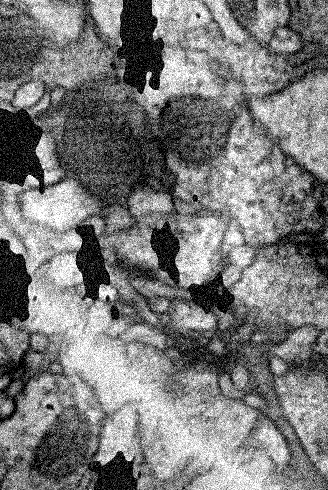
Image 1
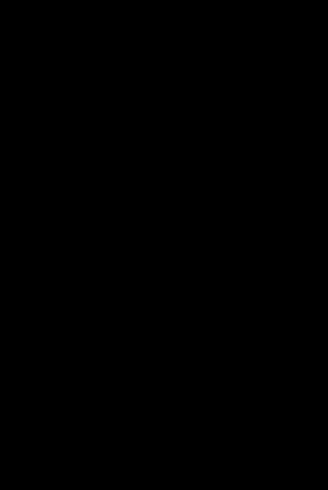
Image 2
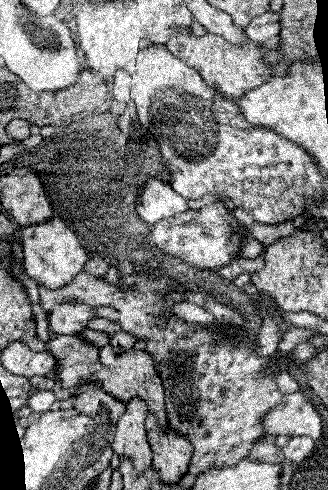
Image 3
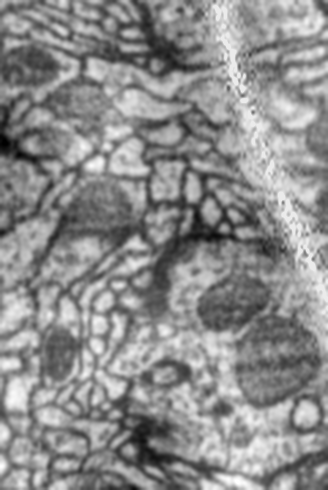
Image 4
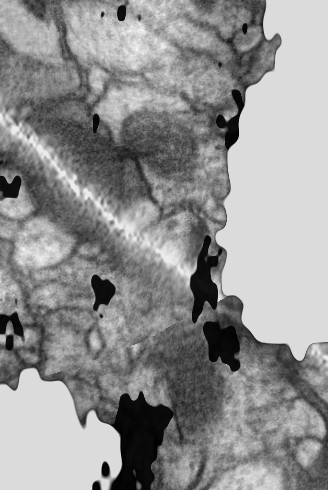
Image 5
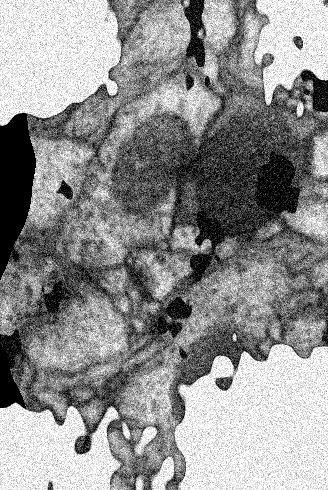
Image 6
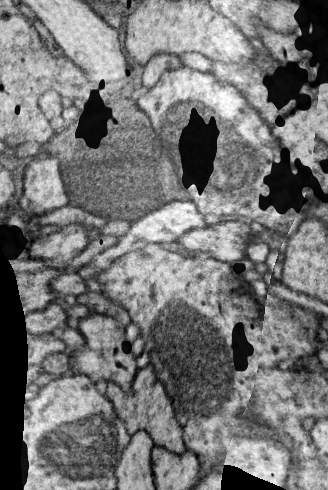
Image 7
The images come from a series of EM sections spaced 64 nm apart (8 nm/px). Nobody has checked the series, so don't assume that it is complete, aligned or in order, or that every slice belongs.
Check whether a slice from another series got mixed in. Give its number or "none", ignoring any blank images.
4

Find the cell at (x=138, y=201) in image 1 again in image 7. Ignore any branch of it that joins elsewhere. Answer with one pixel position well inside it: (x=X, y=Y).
(x=166, y=225)

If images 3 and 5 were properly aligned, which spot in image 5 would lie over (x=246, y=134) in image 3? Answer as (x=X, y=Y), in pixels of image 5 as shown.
(x=217, y=141)

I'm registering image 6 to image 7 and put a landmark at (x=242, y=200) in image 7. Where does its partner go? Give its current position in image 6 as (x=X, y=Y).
(x=134, y=230)

